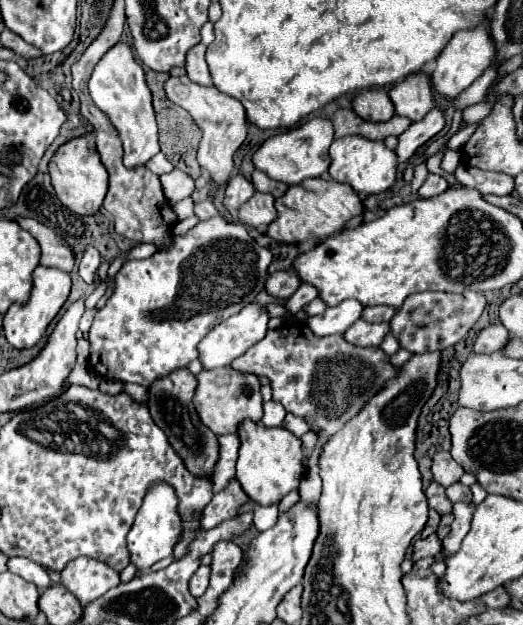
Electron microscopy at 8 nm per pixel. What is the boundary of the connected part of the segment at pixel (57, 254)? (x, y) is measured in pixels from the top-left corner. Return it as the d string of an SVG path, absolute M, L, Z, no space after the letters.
M20 216L16 222L38 240L38 244L42 248L42 260L40 260L42 266L72 272L72 268L74 268L72 248L52 228L46 228L38 220L30 220L26 216Z

